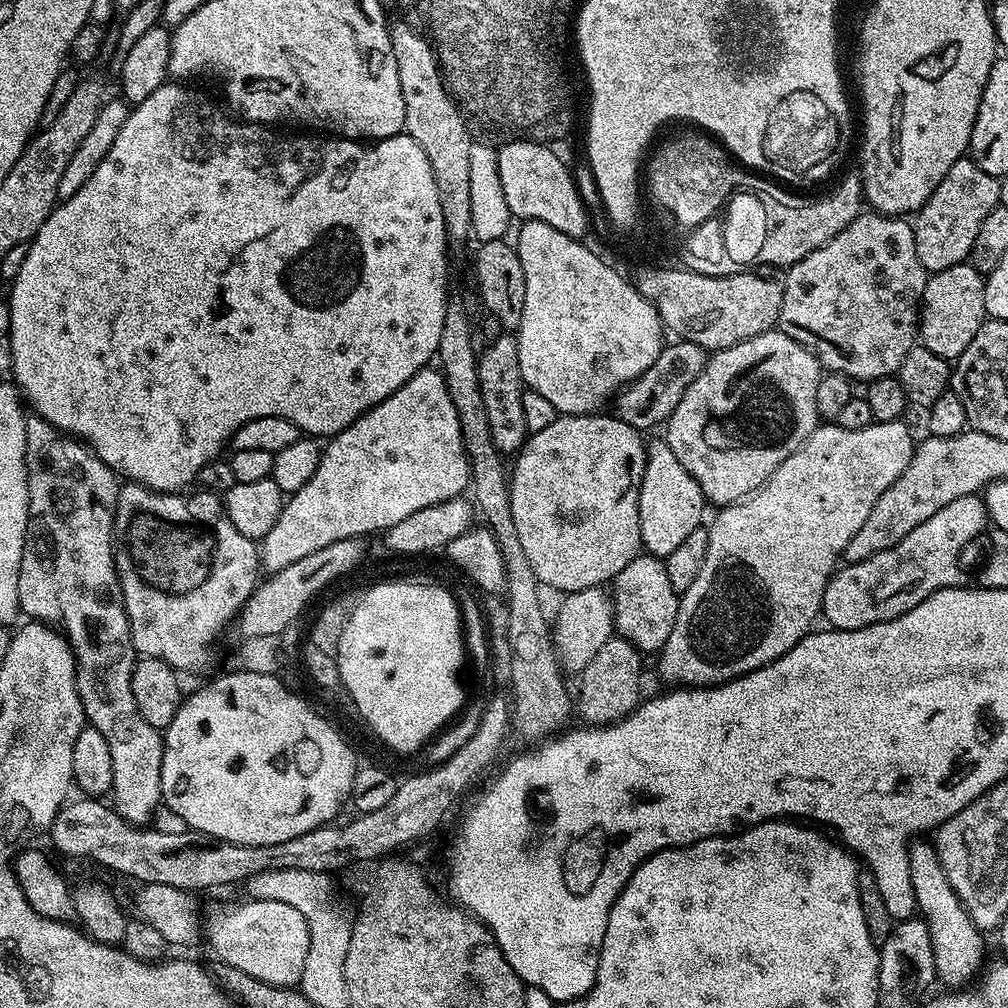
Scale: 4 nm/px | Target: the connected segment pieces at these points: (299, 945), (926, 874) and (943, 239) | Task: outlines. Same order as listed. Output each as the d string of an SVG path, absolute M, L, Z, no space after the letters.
M245 899L245 904L228 904L220 908L206 924L206 944L216 951L221 965L242 970L242 974L250 974L263 984L273 984L275 988L291 988L299 985L300 975L306 962L306 954L310 950L310 930L306 918L294 906L286 906L286 902L277 900Z
M913 843L908 849L910 858L910 883L914 885L914 898L919 915L928 924L929 932L932 935L934 966L936 974L941 984L952 984L948 986L968 986L976 976L976 971L984 964L984 940L981 929L977 928L976 923L970 918L966 906L958 898L954 886L950 886L950 878L946 878L946 872L942 862L938 858L935 847L931 843Z
M961 158L950 166L946 178L938 182L934 194L915 213L912 233L914 250L918 250L918 262L922 262L925 272L929 274L946 270L955 264L965 263L972 255L974 238L986 214L1000 203L1000 182L997 177L986 174L971 158Z

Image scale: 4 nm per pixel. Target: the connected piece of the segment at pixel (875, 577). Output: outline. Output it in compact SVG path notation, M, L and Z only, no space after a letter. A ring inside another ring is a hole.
M979 495L957 498L950 506L942 506L938 514L910 530L890 550L874 554L866 562L837 567L824 591L823 619L828 619L833 629L858 630L898 618L938 590L965 587L960 551L989 524L988 511Z

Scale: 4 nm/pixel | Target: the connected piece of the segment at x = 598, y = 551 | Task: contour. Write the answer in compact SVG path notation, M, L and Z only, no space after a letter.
M615 414L604 415L557 415L556 420L550 422L550 426L546 426L543 430L538 430L529 435L528 439L524 441L523 448L515 453L514 460L516 460L516 465L513 466L512 464L510 468L510 511L514 516L515 529L518 530L519 541L522 542L522 549L526 554L526 562L530 562L530 570L534 570L537 581L545 589L553 588L554 591L560 592L559 594L607 585L616 579L616 575L619 572L626 570L626 566L630 561L641 555L642 552L640 527L638 526L638 494L640 493L644 467L648 461L646 440L640 437L643 436L641 429L622 422Z

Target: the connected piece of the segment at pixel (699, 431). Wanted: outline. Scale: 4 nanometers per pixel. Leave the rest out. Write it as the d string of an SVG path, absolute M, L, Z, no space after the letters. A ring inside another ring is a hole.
M769 330L749 340L738 342L729 348L713 351L705 359L702 374L698 374L698 378L694 378L694 382L690 382L690 390L686 390L686 394L682 394L682 402L678 402L678 406L674 406L672 416L666 422L666 429L668 428L666 439L670 450L674 450L674 458L678 458L678 462L682 462L682 466L686 466L686 470L694 478L694 482L698 482L705 501L709 505L737 504L740 500L748 497L751 492L758 491L770 478L770 474L774 474L774 470L778 470L778 466L782 466L782 462L786 462L786 458L790 458L790 454L794 454L794 450L798 450L798 446L802 446L802 442L806 442L806 438L810 438L810 434L822 420L818 414L818 398L816 397L821 375L822 369L816 361L816 355L806 346L794 342L794 338L790 338L779 330Z

